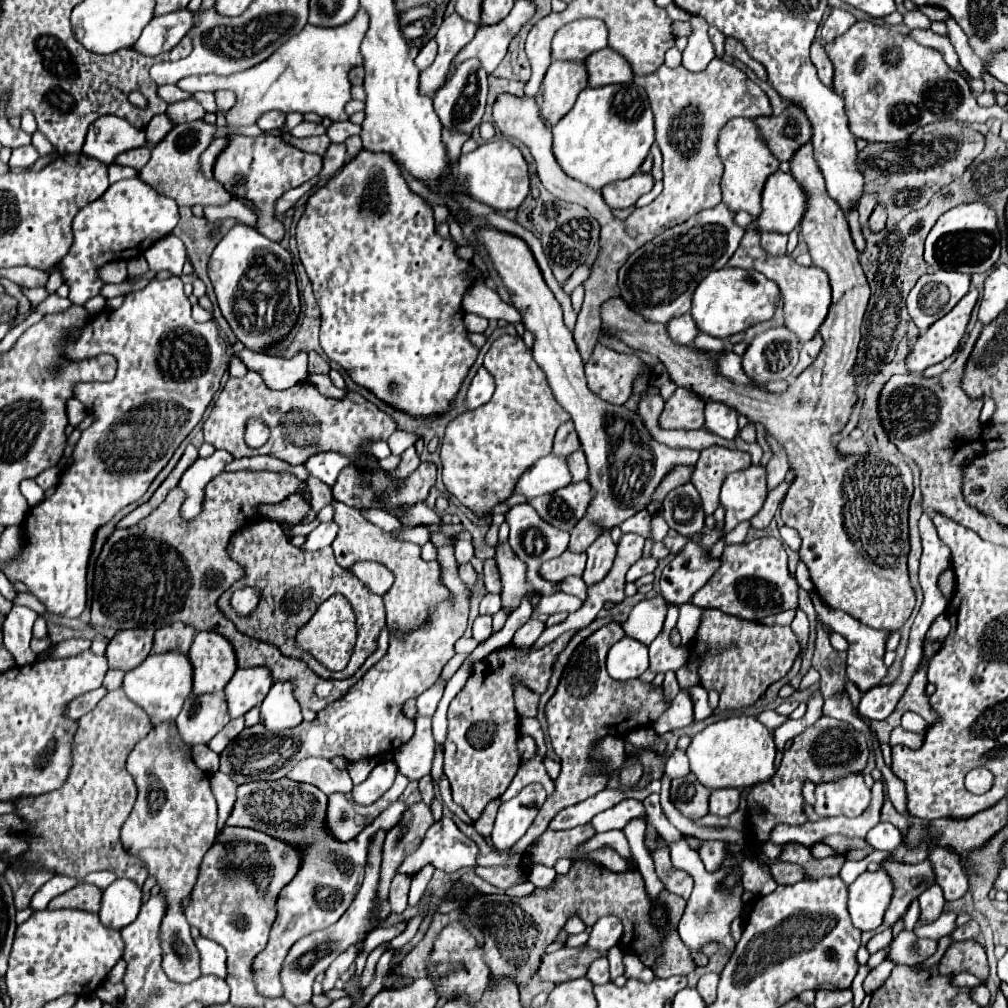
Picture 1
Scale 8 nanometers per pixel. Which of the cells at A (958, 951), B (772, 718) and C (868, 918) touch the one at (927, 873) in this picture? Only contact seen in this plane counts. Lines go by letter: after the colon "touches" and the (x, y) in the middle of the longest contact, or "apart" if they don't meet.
A: apart
B: apart
C: touches (893, 891)

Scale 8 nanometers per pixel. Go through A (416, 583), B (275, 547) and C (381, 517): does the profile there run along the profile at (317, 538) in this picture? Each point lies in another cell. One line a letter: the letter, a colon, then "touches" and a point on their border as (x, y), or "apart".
A: touches (337, 531)
B: touches (316, 549)
C: apart

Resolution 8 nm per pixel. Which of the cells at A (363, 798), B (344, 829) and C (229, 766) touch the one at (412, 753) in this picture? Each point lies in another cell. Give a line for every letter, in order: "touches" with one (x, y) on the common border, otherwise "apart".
A: touches (395, 763)
B: touches (404, 775)
C: touches (406, 741)

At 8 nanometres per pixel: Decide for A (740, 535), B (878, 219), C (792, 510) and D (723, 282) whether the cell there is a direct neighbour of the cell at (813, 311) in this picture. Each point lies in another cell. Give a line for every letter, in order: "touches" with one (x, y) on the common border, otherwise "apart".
A: apart
B: apart
C: touches (830, 293)
D: touches (760, 273)

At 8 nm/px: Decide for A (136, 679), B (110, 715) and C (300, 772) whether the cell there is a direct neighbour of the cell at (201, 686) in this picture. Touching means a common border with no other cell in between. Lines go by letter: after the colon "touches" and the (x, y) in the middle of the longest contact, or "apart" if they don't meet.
A: touches (192, 671)
B: apart
C: apart

